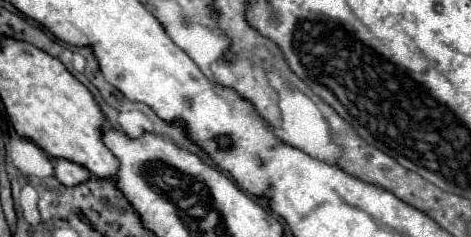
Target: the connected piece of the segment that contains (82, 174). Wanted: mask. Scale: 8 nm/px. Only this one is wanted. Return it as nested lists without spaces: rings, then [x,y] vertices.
[[[54,160],[54,170],[56,170],[56,178],[64,186],[82,184],[82,180],[88,180],[90,178],[90,172],[86,168],[82,168],[80,164],[68,162],[68,160]]]

